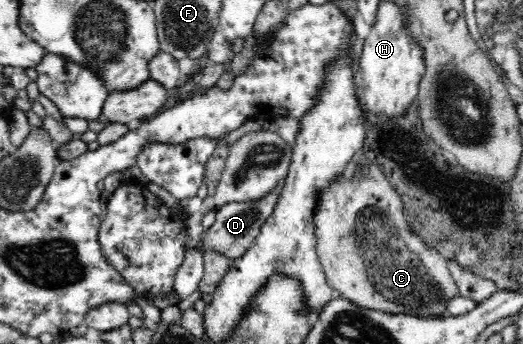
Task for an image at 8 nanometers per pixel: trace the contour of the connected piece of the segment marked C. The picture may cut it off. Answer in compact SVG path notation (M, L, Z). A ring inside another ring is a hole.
M369 158L362 169L347 169L328 181L324 189L320 189L316 197L314 209L314 236L316 236L316 254L322 265L327 285L352 303L367 309L385 313L406 314L412 316L450 316L446 309L448 297L429 281L424 265L410 253L406 243L400 239L400 233L408 233L408 225L400 221L400 213L404 211L400 197L390 186L384 173Z

